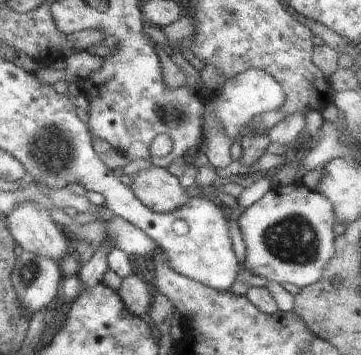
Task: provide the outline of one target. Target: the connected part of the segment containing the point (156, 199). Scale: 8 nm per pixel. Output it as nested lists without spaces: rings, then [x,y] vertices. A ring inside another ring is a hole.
[[[154,165],[134,174],[130,188],[141,204],[161,214],[179,210],[183,204],[191,202],[193,196],[193,191],[183,188],[165,167]]]

